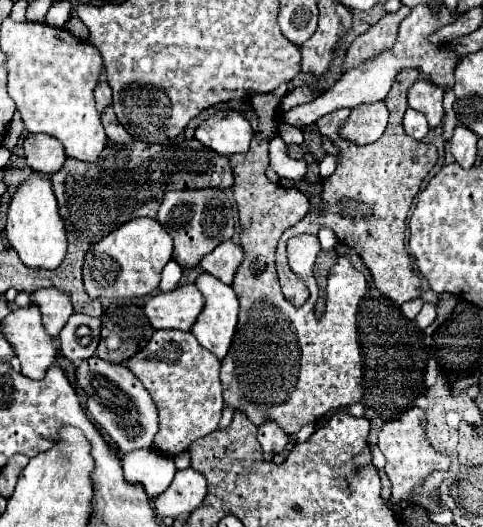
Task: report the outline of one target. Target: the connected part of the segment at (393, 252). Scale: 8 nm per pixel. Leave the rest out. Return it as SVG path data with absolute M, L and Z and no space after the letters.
M401 71L401 75L397 75L393 89L389 91L385 99L389 107L389 125L385 133L369 145L357 145L339 135L339 129L347 121L349 109L333 111L331 115L323 115L317 121L319 131L331 137L335 145L339 145L341 149L339 155L343 155L343 159L337 171L329 179L323 181L321 199L325 203L325 209L317 211L311 207L305 219L289 227L279 239L277 273L279 273L283 295L293 307L301 307L307 301L309 291L305 283L299 277L295 277L295 273L287 265L287 253L285 253L287 239L301 233L317 235L321 227L329 227L341 243L345 243L347 247L353 247L363 257L363 263L371 271L375 287L381 291L381 295L391 299L395 305L403 305L405 301L419 297L421 277L411 267L411 259L405 251L405 227L407 227L405 221L407 221L407 213L411 209L413 197L419 193L423 179L437 163L437 147L415 141L401 127L401 119L407 109L407 91L417 81L417 77L419 77L419 71Z

